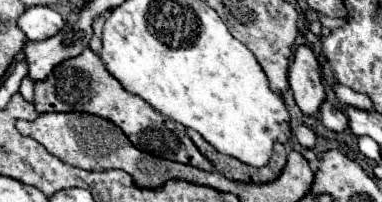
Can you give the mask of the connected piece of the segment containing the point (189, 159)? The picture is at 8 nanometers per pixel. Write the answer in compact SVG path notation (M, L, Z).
M86 48L80 56L70 58L62 64L58 64L50 78L36 82L36 96L34 96L34 106L38 114L46 112L88 112L96 114L100 118L106 118L120 126L124 134L134 140L136 148L144 148L144 152L150 152L154 156L182 162L196 166L200 170L212 172L214 166L202 156L202 152L194 146L194 142L188 138L186 130L182 124L176 124L172 120L164 120L164 116L154 110L150 104L146 104L142 98L128 94L118 80L114 80L108 70L104 68L100 56Z

